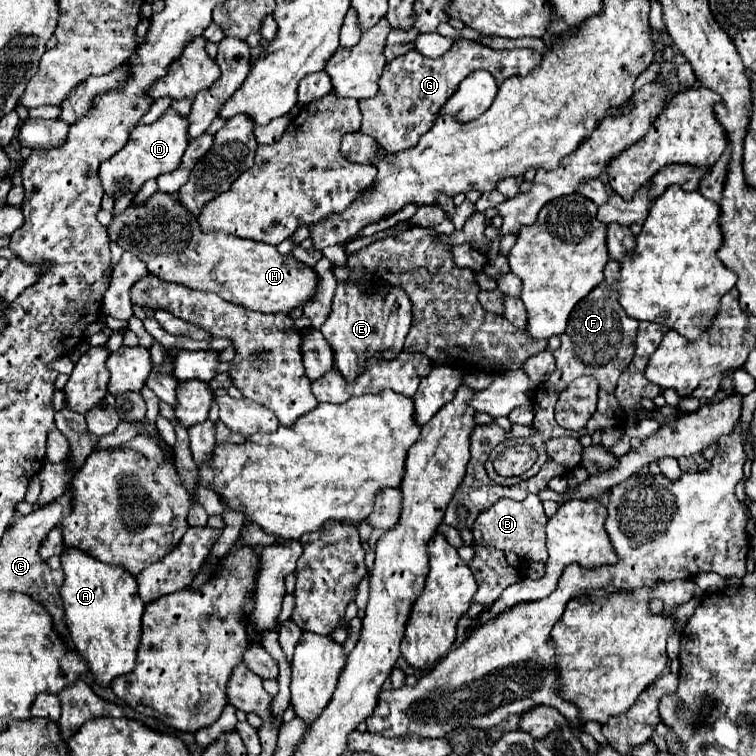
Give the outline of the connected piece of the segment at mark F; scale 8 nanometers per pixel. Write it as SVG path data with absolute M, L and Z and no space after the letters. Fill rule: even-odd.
M609 261L605 267L605 281L595 287L595 291L591 291L591 295L583 297L573 313L571 319L567 323L567 329L563 335L559 335L561 339L561 347L555 349L555 361L557 361L557 369L551 373L549 381L545 381L543 385L537 387L537 393L533 397L533 405L535 405L535 419L533 419L533 427L537 427L537 433L529 439L517 439L513 443L519 445L529 445L535 451L543 453L543 441L547 437L561 437L567 435L567 429L559 427L553 419L553 407L557 403L559 393L577 377L581 375L593 375L599 381L599 403L597 403L597 411L591 415L591 419L587 421L587 425L579 431L569 433L571 437L583 437L583 435L591 435L595 429L607 429L607 427L619 427L623 425L623 411L619 409L619 403L613 395L615 385L619 375L627 369L627 365L633 359L633 349L635 349L635 335L637 335L637 327L639 321L635 321L633 317L629 317L621 307L619 307L619 263L617 261Z

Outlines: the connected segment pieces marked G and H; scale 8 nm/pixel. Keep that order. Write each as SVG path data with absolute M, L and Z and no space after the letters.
M459 39L451 45L451 51L437 59L427 59L421 53L405 53L385 65L379 79L379 91L371 99L361 99L359 107L363 113L361 133L375 137L387 151L397 153L415 147L419 137L427 133L439 107L457 91L459 83L473 71L485 69L497 81L505 81L513 75L529 75L541 63L541 53L533 49L503 49L495 51L479 41Z
M159 191L147 201L147 205L127 207L121 215L113 217L109 225L109 239L119 243L125 251L135 251L135 255L139 255L139 259L147 263L149 273L157 275L159 279L185 283L187 287L201 289L201 291L213 291L225 301L243 305L251 311L289 313L309 303L319 287L319 275L313 267L295 261L293 255L281 255L273 245L239 239L221 231L203 233L197 219L173 195L163 195Z

